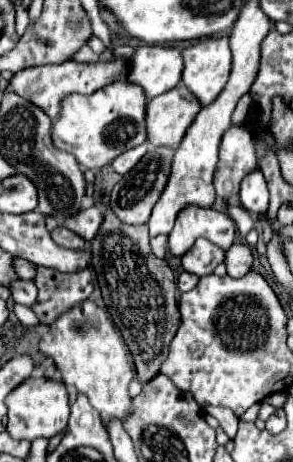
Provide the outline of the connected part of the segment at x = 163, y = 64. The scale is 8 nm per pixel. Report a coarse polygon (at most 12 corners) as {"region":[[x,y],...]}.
{"region":[[137,47],[127,79],[153,99],[179,85],[177,47]]}

